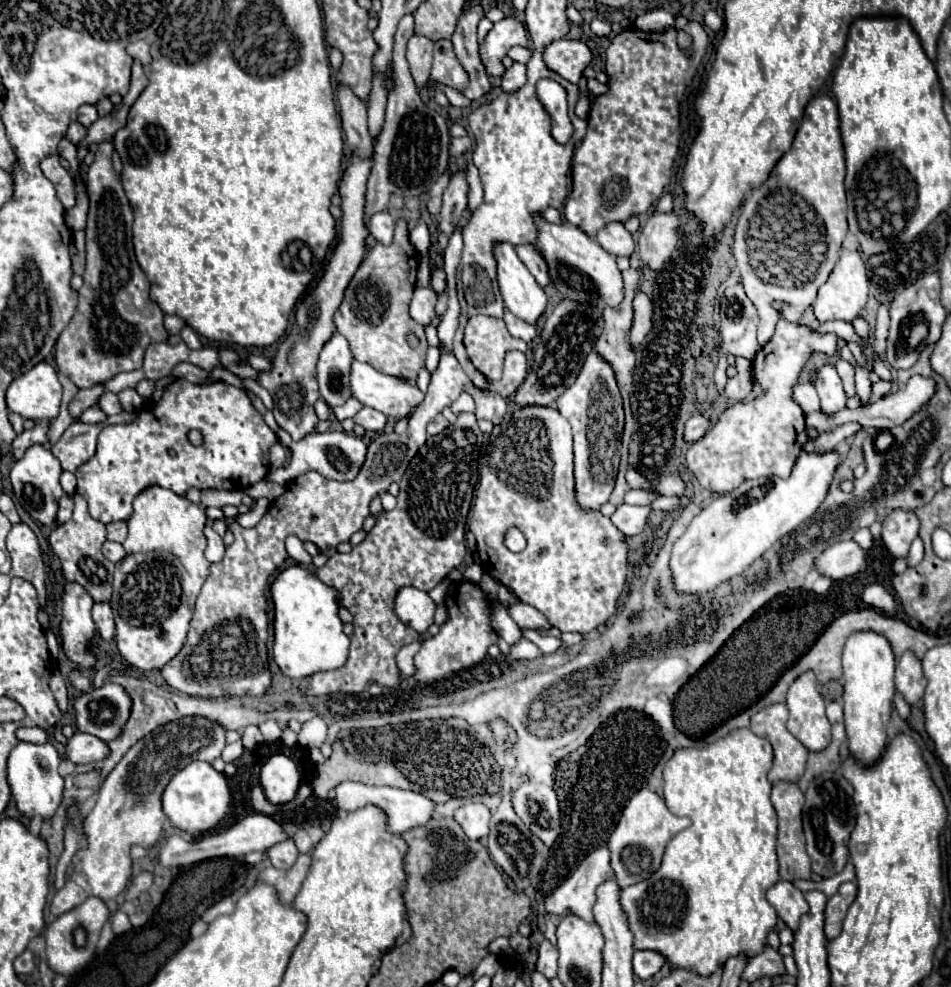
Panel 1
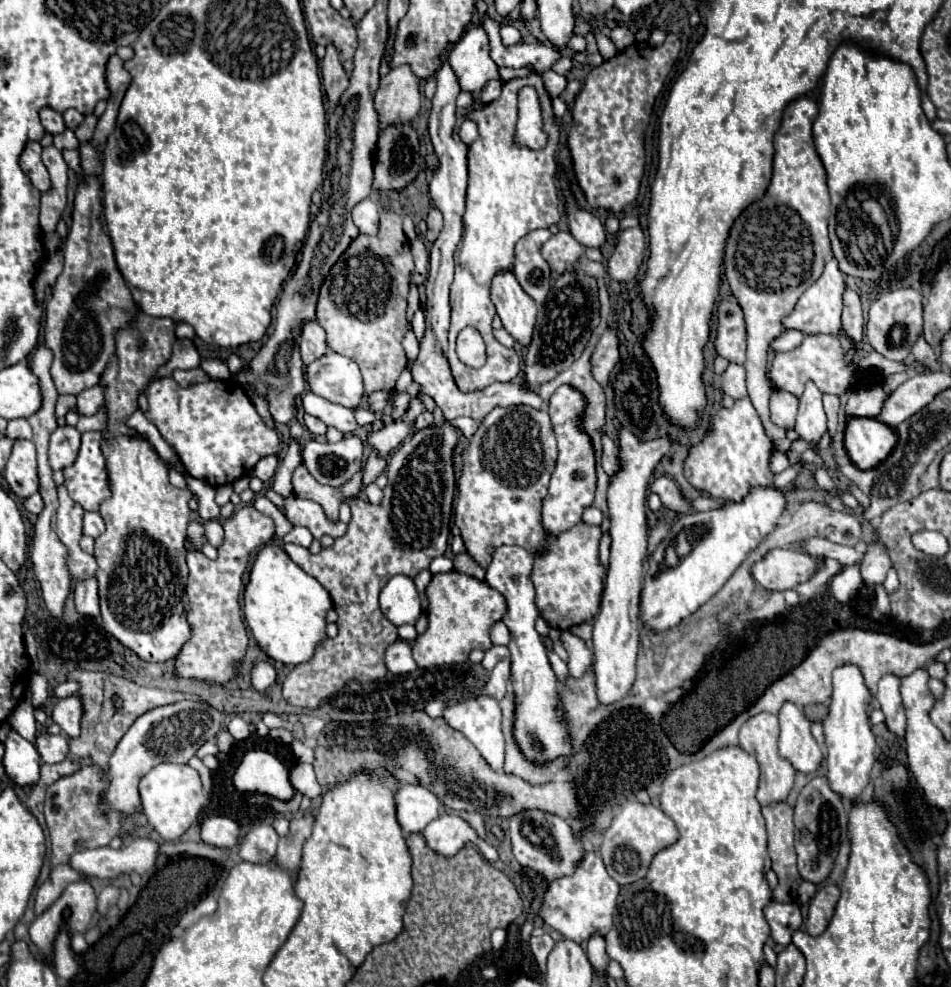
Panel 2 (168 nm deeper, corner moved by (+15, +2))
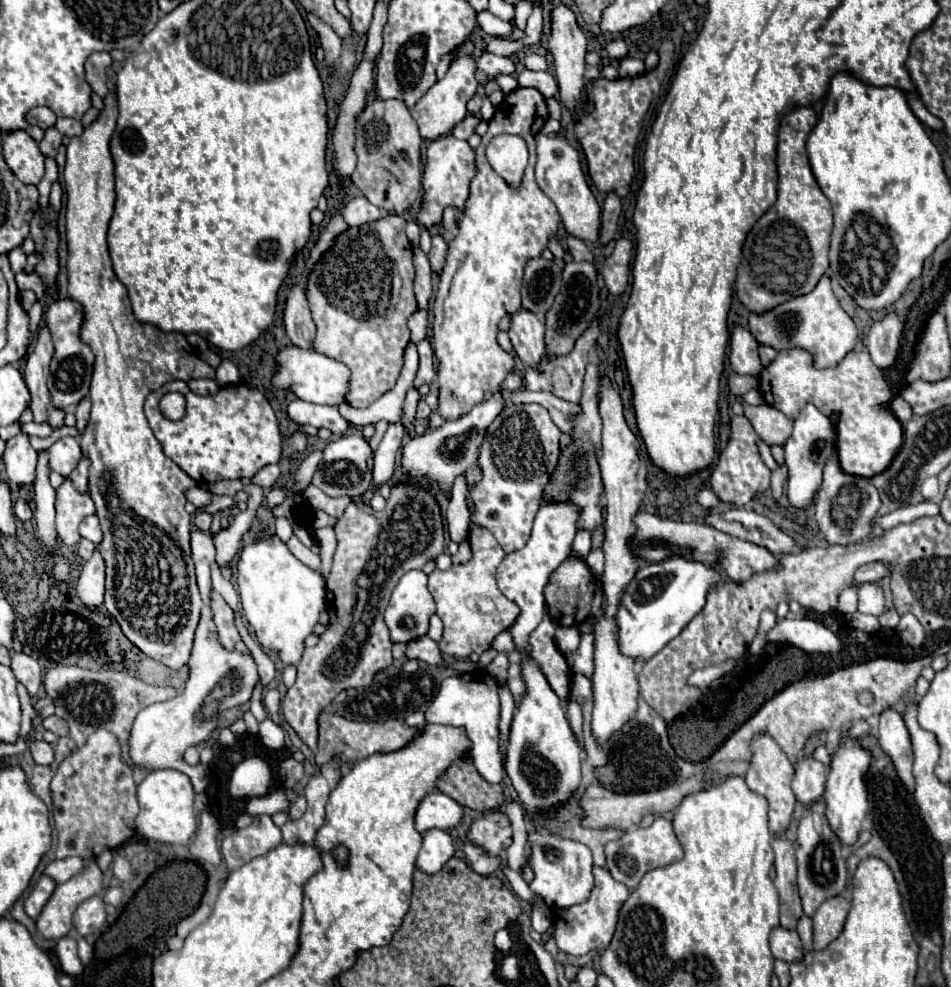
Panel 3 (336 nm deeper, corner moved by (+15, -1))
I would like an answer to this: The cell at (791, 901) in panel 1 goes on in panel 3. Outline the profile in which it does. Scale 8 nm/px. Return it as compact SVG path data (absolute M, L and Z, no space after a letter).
M777 926L777 928L773 928L769 942L771 942L773 956L779 960L793 962L803 956L803 946L801 946L797 930L787 930L783 926Z

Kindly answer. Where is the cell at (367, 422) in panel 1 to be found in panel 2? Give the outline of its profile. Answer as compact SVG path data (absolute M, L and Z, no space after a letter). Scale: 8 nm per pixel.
M305 391L301 395L301 399L303 399L305 413L321 419L325 425L335 427L335 429L339 429L345 435L347 433L353 433L357 429L357 421L353 417L353 411L351 409L341 407L341 405L333 405L333 403L325 401L325 399L309 393L309 391Z

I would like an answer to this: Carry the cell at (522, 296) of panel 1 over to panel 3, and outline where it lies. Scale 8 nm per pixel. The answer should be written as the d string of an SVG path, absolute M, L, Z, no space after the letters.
M519 310L511 314L509 338L513 342L517 356L525 362L525 366L537 366L537 362L545 356L543 334L545 324L537 316L533 316L533 312Z

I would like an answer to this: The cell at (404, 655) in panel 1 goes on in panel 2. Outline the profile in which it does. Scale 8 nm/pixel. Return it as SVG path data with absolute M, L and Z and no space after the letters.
M401 639L395 641L393 645L389 645L389 649L385 651L385 661L387 661L387 669L395 675L409 673L418 668L413 655L411 655L411 645Z

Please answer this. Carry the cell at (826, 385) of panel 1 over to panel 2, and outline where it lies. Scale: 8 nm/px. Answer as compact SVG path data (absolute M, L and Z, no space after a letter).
M809 383L799 401L799 413L797 413L797 423L795 423L797 439L807 441L813 447L819 443L819 439L827 431L827 417L823 411L821 397L823 397L821 391L813 383Z

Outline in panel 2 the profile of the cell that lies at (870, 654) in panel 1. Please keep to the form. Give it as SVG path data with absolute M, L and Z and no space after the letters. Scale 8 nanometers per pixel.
M855 665L837 667L833 673L833 699L829 715L823 721L827 745L827 781L829 787L845 801L855 803L871 779L871 769L877 761L877 741L867 719L869 689L863 683L861 671Z

